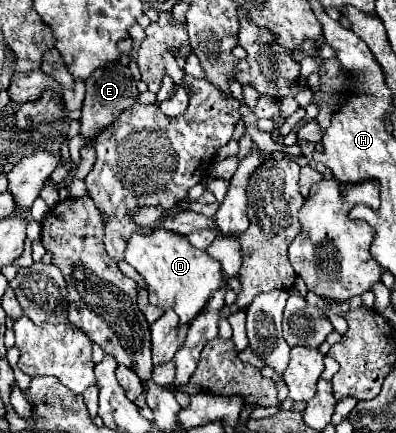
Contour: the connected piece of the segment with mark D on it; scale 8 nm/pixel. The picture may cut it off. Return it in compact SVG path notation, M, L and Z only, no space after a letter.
M154 230L150 234L134 232L130 236L124 260L138 270L148 284L150 304L162 310L172 308L180 316L180 324L192 322L208 302L210 294L222 286L222 266L210 258L206 250L194 248L182 234L168 230Z

